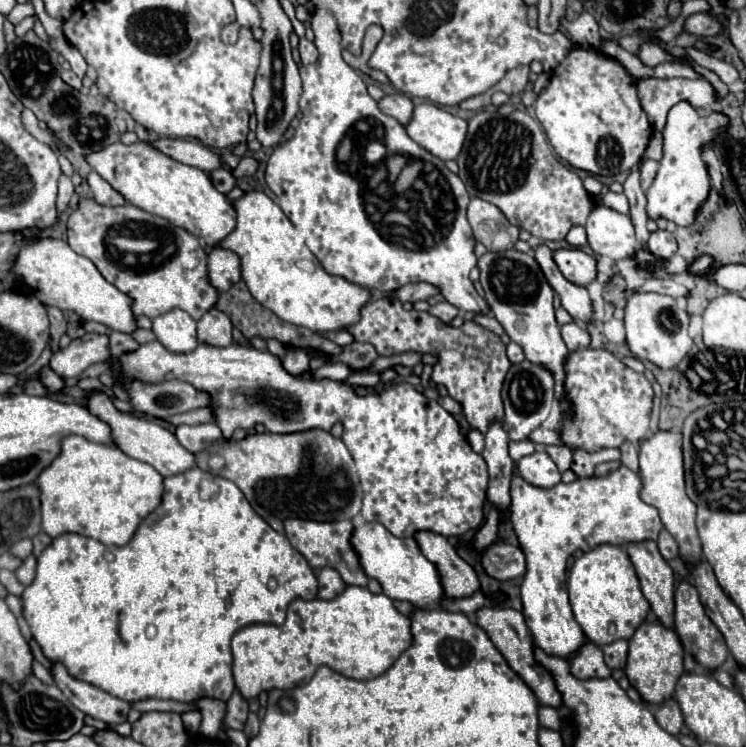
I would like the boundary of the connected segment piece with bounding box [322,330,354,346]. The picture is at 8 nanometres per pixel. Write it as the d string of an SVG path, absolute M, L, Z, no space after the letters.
M338 330L338 332L326 332L326 334L322 334L324 338L328 338L328 340L332 340L332 342L336 342L336 344L340 344L340 346L346 346L346 344L350 344L354 338L346 332L346 330Z

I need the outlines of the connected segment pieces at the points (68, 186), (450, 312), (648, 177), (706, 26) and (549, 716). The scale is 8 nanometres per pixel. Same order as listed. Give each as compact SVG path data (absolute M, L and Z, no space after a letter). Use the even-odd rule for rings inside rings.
M66 174L60 176L60 180L58 180L58 190L60 190L60 210L58 210L58 212L62 212L62 210L66 210L70 198L72 198L72 194L74 194L74 184L72 184L72 180L70 180Z
M440 302L440 304L430 306L430 308L428 308L428 314L432 314L432 316L440 318L442 322L450 324L450 322L452 322L452 318L458 314L458 310L456 310L452 304L448 304L448 302Z
M646 160L642 164L642 176L640 176L640 182L642 182L642 190L646 192L652 184L652 180L656 178L656 172L658 172L658 162L656 160Z
M692 14L684 22L684 30L694 36L716 36L722 30L722 18L712 18L710 14Z
M540 706L538 708L538 720L540 720L540 726L544 726L544 728L550 728L550 730L560 730L562 728L560 712L552 706Z

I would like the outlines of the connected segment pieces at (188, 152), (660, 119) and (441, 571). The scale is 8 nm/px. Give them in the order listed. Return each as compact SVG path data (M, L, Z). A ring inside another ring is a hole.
M158 138L150 140L150 146L160 150L162 154L174 158L176 162L200 168L204 172L212 172L220 166L220 158L208 150L204 144L196 140L184 140L184 138Z
M644 78L638 82L638 98L650 118L650 124L656 130L662 130L666 124L666 114L676 102L688 100L694 108L704 108L714 104L718 94L706 80Z
M418 530L414 534L414 540L420 548L420 552L436 566L444 594L448 598L468 598L478 590L478 576L454 550L454 546L448 542L446 536Z

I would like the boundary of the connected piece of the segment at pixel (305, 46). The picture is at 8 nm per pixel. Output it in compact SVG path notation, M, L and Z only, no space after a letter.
M300 38L300 58L302 58L302 64L312 64L318 60L318 50L314 46L314 42L310 42L308 38Z

